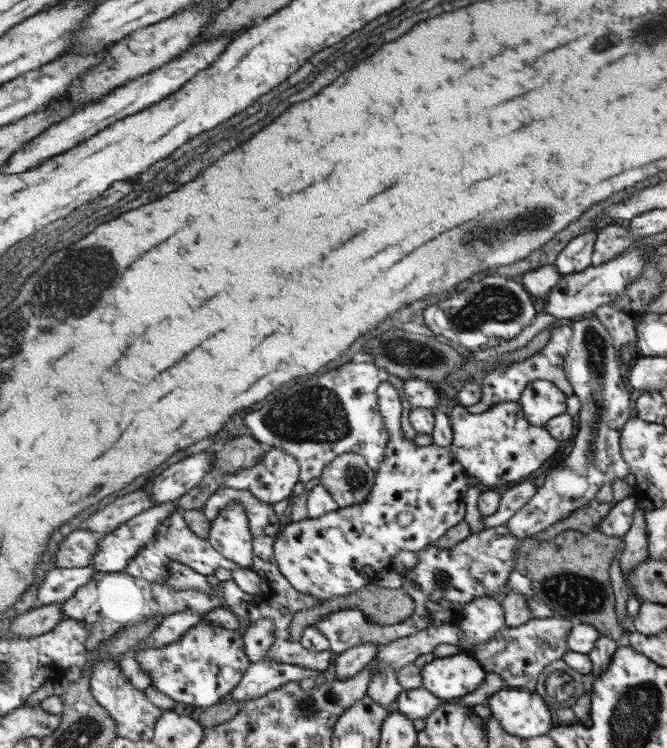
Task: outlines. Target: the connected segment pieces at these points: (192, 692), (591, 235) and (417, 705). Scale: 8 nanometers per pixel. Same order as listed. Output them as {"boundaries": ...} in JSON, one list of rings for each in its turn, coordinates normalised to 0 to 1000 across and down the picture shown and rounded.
{"boundaries":[[[[295,833],[283,840],[268,857],[243,866],[219,866],[204,874],[214,898],[223,898],[229,917],[265,940],[280,940],[310,948],[334,939],[363,912],[376,890],[369,874],[369,857],[357,842]]],[[[898,306],[865,311],[837,340],[832,354],[844,369],[874,364],[888,354]]],[[[636,917],[619,922],[606,922],[597,930],[591,947],[619,963],[643,960],[661,944],[664,936],[652,930]]]]}

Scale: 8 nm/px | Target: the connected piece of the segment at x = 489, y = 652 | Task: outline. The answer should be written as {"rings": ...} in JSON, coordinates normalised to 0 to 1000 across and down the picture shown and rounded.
{"rings":[[[799,826],[793,833],[775,838],[754,840],[733,860],[724,860],[715,873],[715,882],[726,890],[735,902],[748,901],[757,906],[762,920],[789,921],[805,925],[805,909],[811,896],[823,888],[837,885],[853,872],[850,852],[862,834],[853,826]]]}

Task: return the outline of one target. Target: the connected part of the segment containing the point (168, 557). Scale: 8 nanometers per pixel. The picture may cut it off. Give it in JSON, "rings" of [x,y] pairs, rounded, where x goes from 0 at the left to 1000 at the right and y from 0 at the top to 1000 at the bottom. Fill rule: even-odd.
{"rings":[[[262,684],[255,689],[255,694],[243,701],[237,714],[226,721],[226,726],[220,727],[208,741],[189,757],[189,763],[199,770],[211,771],[223,775],[223,778],[241,779],[250,774],[256,765],[256,750],[271,751],[307,770],[322,767],[328,759],[334,758],[345,763],[361,761],[361,755],[343,749],[337,742],[319,733],[313,719],[295,715],[276,693],[274,684]]]}

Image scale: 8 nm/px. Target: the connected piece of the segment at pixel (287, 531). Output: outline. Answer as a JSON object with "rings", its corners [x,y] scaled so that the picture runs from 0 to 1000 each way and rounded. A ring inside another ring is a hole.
{"rings":[[[583,511],[570,515],[567,527],[573,556],[585,578],[585,592],[580,594],[579,611],[564,631],[562,648],[550,668],[546,674],[510,678],[481,691],[462,691],[450,698],[435,699],[412,717],[412,745],[424,769],[448,791],[478,798],[481,802],[499,801],[505,795],[525,795],[541,789],[568,765],[586,761],[589,751],[583,751],[583,746],[610,735],[631,738],[652,727],[676,706],[697,697],[697,658],[703,655],[703,642],[694,620],[676,599],[652,594],[628,596],[609,583],[603,566],[606,533]],[[604,684],[619,689],[613,703],[598,701],[598,690]]]}

